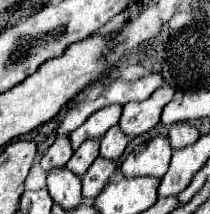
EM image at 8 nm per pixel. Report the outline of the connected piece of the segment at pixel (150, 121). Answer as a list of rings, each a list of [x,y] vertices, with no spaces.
[[[168,84],[160,86],[146,102],[130,102],[124,106],[120,128],[128,136],[140,136],[160,122],[162,108],[172,100],[174,88]]]

